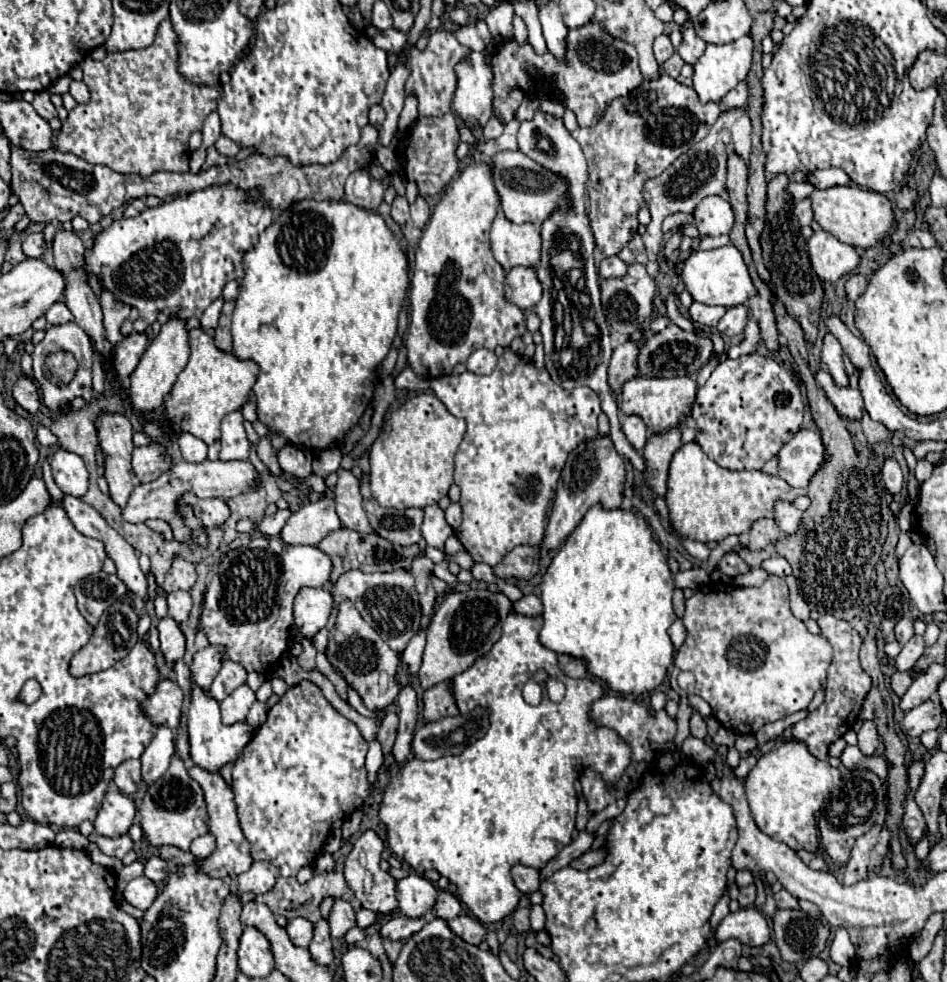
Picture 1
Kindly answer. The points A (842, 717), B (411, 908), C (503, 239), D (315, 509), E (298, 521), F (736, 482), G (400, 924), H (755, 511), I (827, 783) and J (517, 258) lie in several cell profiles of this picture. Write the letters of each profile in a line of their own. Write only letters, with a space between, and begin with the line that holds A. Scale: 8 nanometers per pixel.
A
B
C J
D E
F H
G
I

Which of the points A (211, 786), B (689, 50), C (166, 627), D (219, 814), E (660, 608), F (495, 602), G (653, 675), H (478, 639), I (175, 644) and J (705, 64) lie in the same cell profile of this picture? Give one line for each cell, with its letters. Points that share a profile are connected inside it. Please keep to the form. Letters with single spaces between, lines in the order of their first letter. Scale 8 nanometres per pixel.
A D
B
C I
E G
F H
J

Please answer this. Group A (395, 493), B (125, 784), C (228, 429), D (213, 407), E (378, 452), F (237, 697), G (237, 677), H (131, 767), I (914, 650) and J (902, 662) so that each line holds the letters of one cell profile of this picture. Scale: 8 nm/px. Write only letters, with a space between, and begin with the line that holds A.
A E
B H
C
D
F
G
I J

